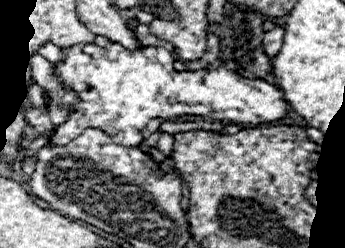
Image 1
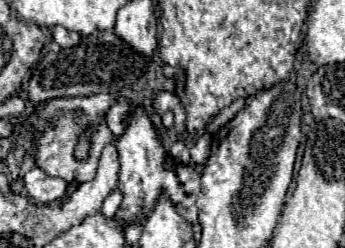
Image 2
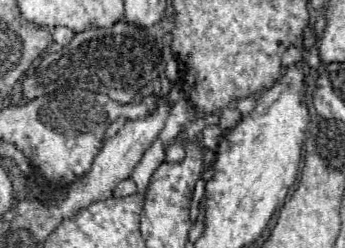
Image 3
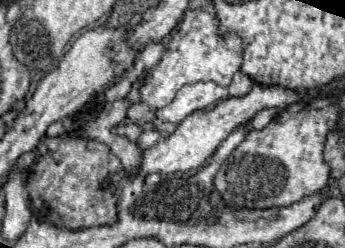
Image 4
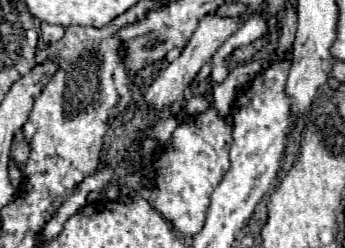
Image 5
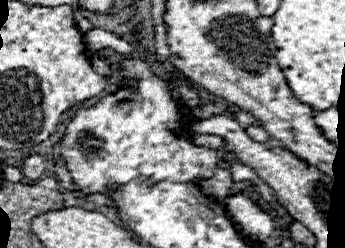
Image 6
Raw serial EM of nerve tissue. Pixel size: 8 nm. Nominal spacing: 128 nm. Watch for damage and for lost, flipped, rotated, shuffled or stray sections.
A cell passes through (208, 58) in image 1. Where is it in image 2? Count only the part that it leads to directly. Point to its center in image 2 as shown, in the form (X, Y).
(116, 114)

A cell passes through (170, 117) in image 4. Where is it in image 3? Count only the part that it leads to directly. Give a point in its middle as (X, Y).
(176, 152)

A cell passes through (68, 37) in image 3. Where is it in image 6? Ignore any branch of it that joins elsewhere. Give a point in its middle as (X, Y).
(268, 6)

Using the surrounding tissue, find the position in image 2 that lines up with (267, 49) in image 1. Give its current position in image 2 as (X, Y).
(82, 45)

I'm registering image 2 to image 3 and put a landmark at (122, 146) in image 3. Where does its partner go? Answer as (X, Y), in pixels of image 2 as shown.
(125, 143)

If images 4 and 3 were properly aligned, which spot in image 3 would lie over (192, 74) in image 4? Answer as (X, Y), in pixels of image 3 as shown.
(177, 181)

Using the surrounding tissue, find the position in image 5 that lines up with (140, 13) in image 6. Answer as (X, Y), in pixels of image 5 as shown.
(63, 163)

